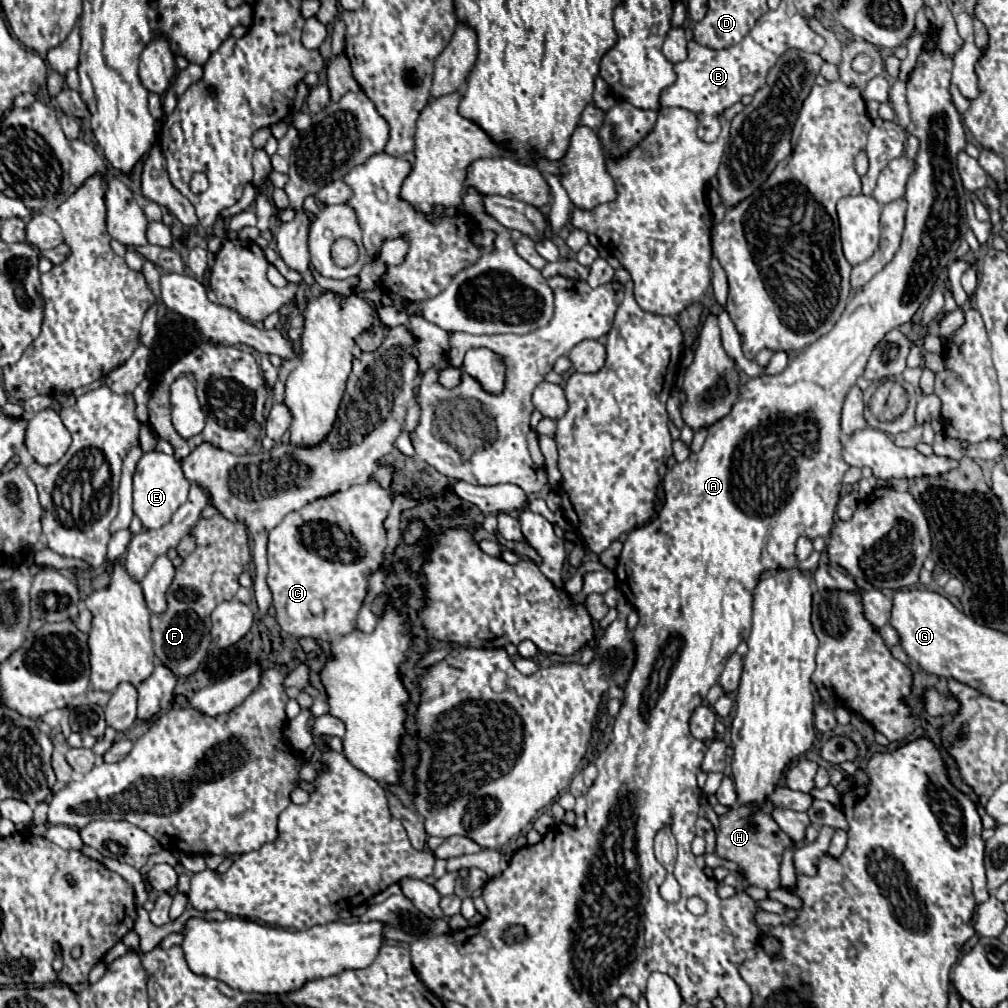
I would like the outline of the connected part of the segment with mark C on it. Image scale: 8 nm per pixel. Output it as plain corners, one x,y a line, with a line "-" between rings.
368,480
364,484
350,486
344,492
334,492
332,496
314,500
312,504
300,508
300,512
290,512
274,530
268,534
268,586
272,592
272,606
276,610
276,620
284,632
296,638
314,638
322,642
332,642
356,628
356,614
366,596
368,576
384,560
386,534
382,522
392,506
386,490
376,482

